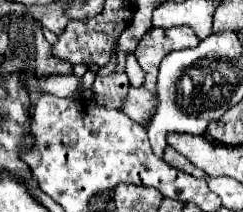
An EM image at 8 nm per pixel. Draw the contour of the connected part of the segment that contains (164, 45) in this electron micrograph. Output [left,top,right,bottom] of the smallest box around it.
[135,27,199,93]

